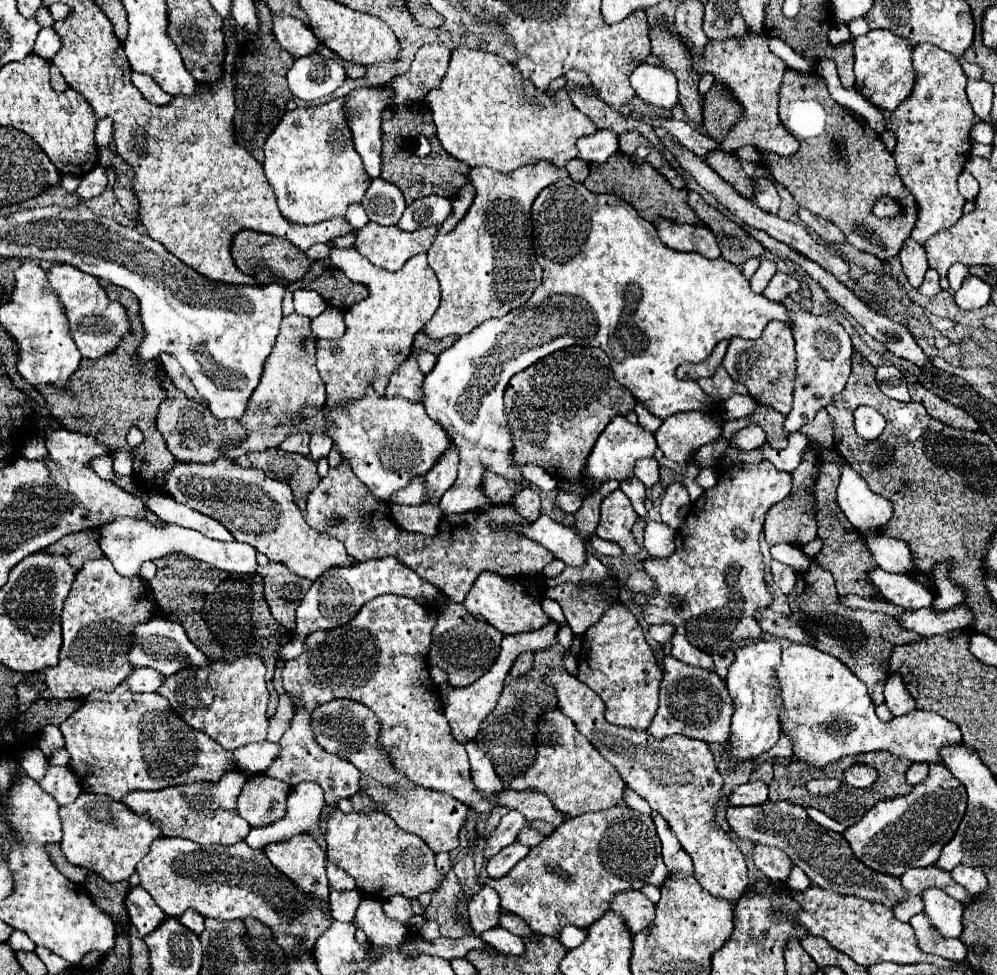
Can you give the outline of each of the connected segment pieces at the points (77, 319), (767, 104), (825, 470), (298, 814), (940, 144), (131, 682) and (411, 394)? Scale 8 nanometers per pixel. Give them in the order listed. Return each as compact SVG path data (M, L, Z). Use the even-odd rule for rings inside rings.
M56 263L46 271L46 283L48 289L54 291L64 305L64 313L70 325L70 335L82 357L100 359L110 351L114 351L120 339L128 333L130 321L126 317L126 309L118 301L108 299L106 291L98 285L98 279L86 275L84 271L78 271L72 265Z
M748 29L742 39L730 37L724 41L708 41L702 55L692 55L692 69L698 75L710 73L714 77L714 85L720 85L724 91L728 91L742 107L738 123L722 141L724 151L732 153L742 145L762 149L766 147L766 151L778 153L782 157L794 155L798 151L798 141L782 127L778 119L778 87L782 83L786 65L770 51L766 35L754 35L754 31Z
M826 463L818 471L818 479L814 485L814 501L816 501L816 523L818 523L818 537L822 539L824 547L814 557L814 561L830 571L836 581L836 591L840 597L844 595L858 595L864 599L882 599L878 591L866 581L866 573L876 567L872 555L866 551L862 543L862 535L848 523L842 509L836 503L836 487L840 483L840 467L834 463Z
M300 783L288 795L286 815L282 819L278 819L276 823L270 823L266 827L250 829L250 833L244 841L254 849L262 849L262 847L266 847L266 843L284 841L296 833L306 831L306 833L312 833L316 841L326 851L326 838L318 831L322 805L324 805L322 787L318 787L316 783Z
M924 43L914 47L914 69L916 69L916 85L912 95L900 103L900 107L892 113L884 113L886 117L886 127L896 133L896 149L894 149L894 159L898 165L898 173L902 177L902 183L914 193L916 203L918 203L918 221L912 231L914 241L924 245L936 231L952 227L960 217L962 217L962 207L966 199L958 193L958 175L964 169L964 163L968 161L970 155L970 127L974 125L974 111L968 103L966 97L966 75L960 67L960 63L944 49Z
M134 669L128 679L126 679L130 691L134 693L152 693L160 687L162 683L162 673L158 671L150 671L150 669Z
M410 355L390 375L386 395L400 395L400 397L408 397L410 401L422 401L422 379L424 379L424 373L420 371L416 359Z

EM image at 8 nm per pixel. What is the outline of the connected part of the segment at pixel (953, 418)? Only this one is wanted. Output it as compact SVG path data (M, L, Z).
M912 383L908 387L908 391L910 391L912 401L918 401L926 407L930 417L934 417L954 429L964 429L964 431L978 431L980 429L980 425L974 421L974 417L970 417L964 409L958 409L952 403L946 403L944 399L936 397L930 389L926 389L918 383Z

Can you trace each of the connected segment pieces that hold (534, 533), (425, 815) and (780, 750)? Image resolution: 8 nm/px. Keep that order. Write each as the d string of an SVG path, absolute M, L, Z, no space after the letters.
M540 515L540 519L530 525L520 525L520 527L506 525L506 529L514 529L524 537L540 543L554 555L554 559L564 561L564 565L570 565L570 567L584 565L586 543L570 527L556 523L548 515Z
M334 699L330 703L324 703L312 711L312 731L316 735L318 745L324 751L330 751L332 755L340 755L342 759L350 761L360 773L360 793L374 799L376 807L390 815L396 825L408 833L418 835L424 839L424 843L434 851L452 851L458 847L458 833L465 819L469 816L476 820L487 820L490 814L478 813L458 799L424 789L410 779L402 777L394 765L390 755L380 747L378 735L380 735L380 723L374 711L370 711L366 705L352 701L352 699Z
M784 733L780 735L780 741L777 741L772 749L764 752L756 758L756 763L775 757L780 757L782 759L792 758L792 743L790 743L790 739L788 739Z

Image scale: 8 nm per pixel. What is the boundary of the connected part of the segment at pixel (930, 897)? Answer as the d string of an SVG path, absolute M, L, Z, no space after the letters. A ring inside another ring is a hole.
M928 889L922 895L924 913L930 917L932 925L944 937L960 937L962 933L962 903L952 899L940 889Z

